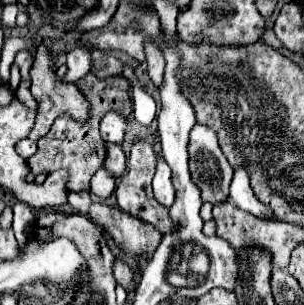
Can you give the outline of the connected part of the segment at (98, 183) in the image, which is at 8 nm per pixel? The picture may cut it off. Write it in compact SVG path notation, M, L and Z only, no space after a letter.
M99 169L91 179L91 193L95 193L101 199L109 199L113 191L115 191L115 179L105 169Z

